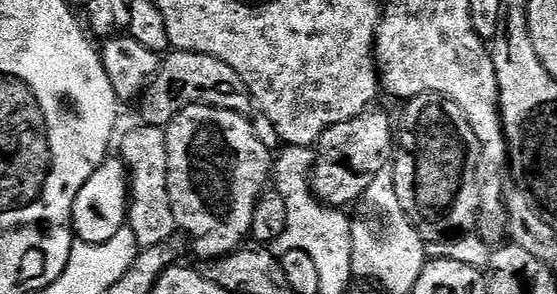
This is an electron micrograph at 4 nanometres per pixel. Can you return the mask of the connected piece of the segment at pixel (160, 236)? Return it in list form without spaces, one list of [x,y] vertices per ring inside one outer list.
[[[133,131],[127,132],[121,139],[121,152],[119,152],[119,158],[131,176],[127,225],[131,229],[131,233],[135,233],[138,248],[165,243],[174,238],[177,231],[177,222],[171,213],[171,201],[167,193],[167,145],[165,144],[165,137],[161,133],[145,134],[149,135],[136,135]]]

